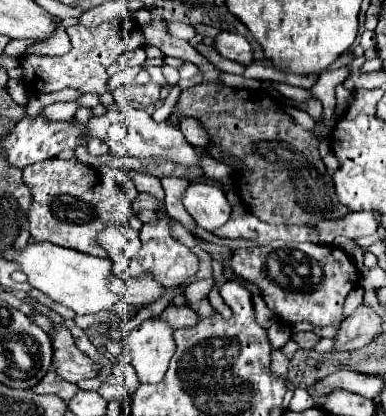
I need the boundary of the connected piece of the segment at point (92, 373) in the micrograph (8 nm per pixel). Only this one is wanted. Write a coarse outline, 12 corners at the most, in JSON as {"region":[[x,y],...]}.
{"region":[[52,323],[54,371],[70,383],[100,365],[76,347],[68,327]]}

